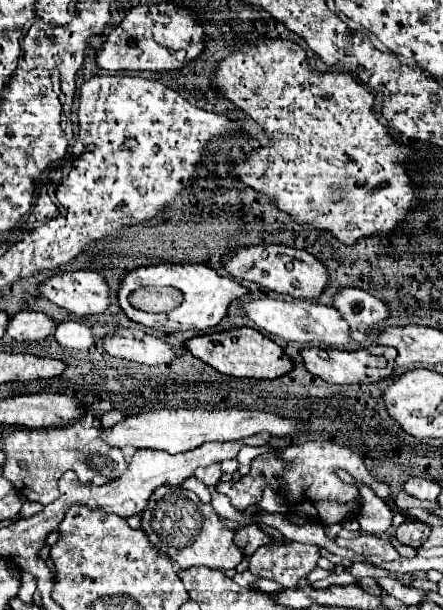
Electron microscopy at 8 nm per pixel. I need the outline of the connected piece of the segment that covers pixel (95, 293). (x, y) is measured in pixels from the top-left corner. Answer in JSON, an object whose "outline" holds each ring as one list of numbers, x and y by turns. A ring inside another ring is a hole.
{"outline":[[98,271,54,275,40,285,40,293,78,317,102,315,110,307,110,287]]}

